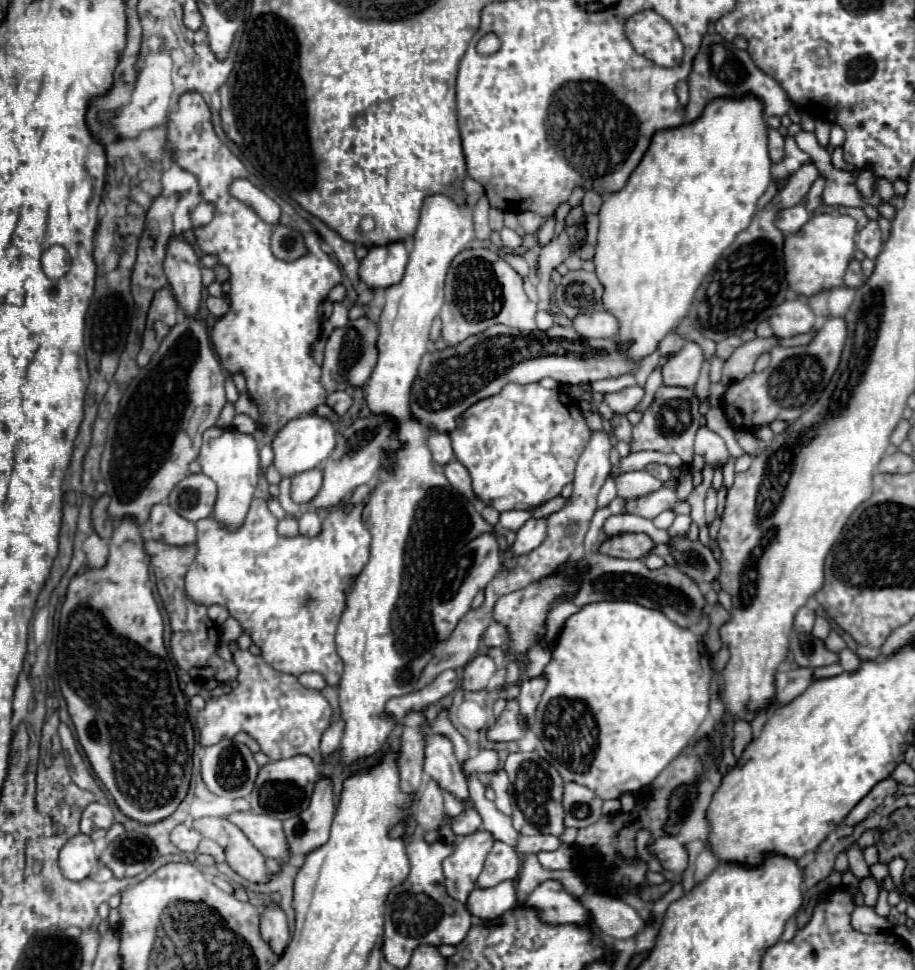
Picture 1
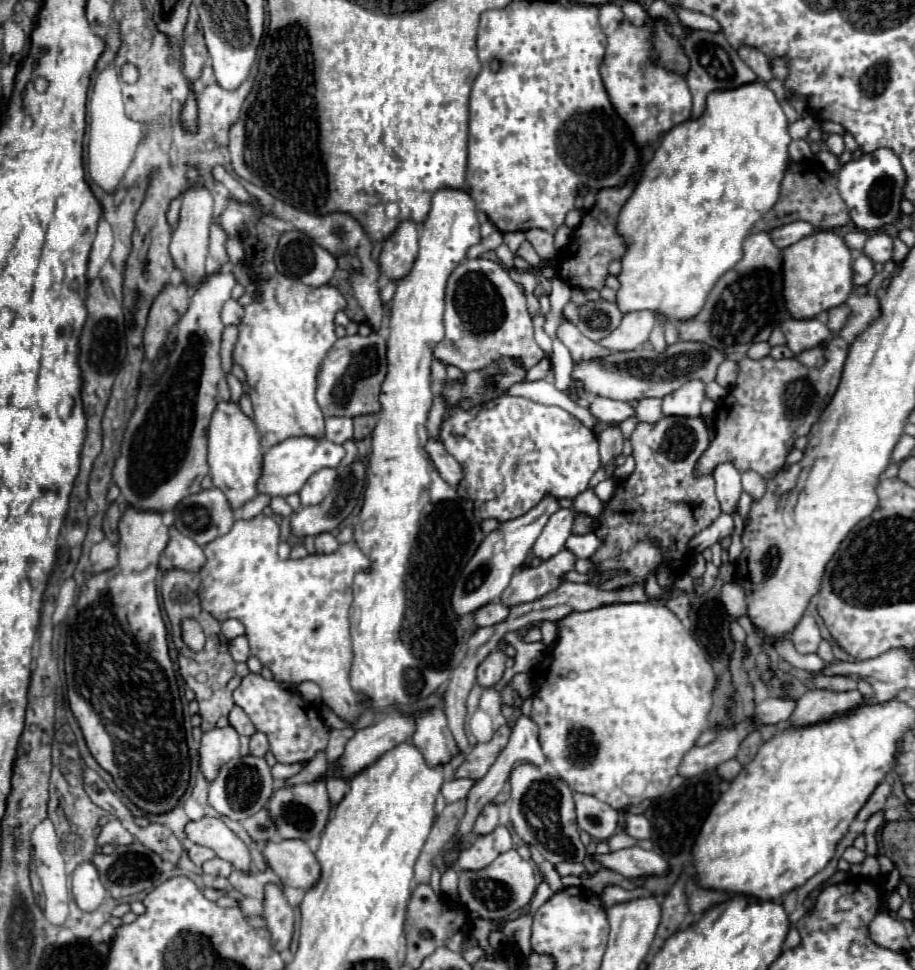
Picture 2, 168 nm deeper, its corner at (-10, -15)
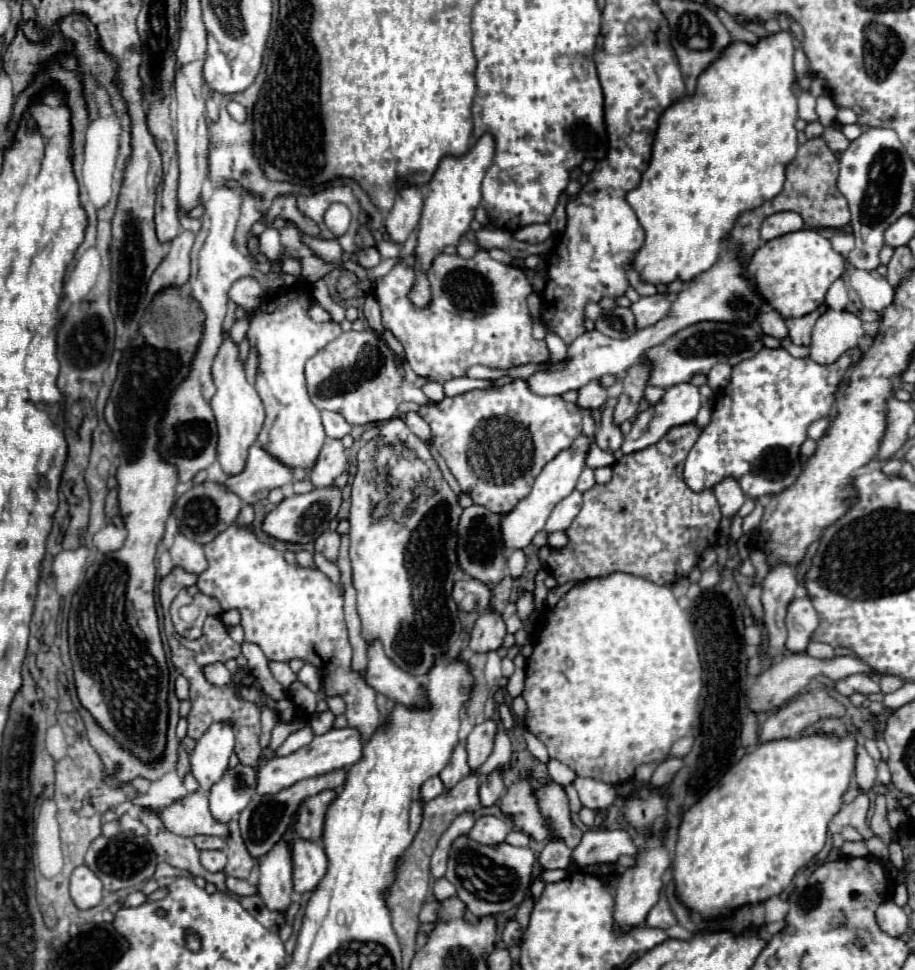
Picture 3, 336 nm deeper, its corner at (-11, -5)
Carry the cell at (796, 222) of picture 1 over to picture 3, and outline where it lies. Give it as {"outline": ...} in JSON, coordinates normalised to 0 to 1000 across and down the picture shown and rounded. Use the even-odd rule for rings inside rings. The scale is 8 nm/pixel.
{"outline":[[[854,218],[854,220],[847,220],[847,222],[836,226],[836,230],[832,234],[832,244],[836,248],[840,248],[840,246],[847,246],[847,244],[873,238],[873,236],[878,236],[878,232],[880,230],[878,230],[878,224],[873,220]]]}

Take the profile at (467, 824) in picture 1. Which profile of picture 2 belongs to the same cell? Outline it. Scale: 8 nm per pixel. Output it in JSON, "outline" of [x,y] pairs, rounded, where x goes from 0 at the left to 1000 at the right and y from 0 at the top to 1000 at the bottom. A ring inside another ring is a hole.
{"outline":[[[533,828],[527,838],[522,840],[520,844],[520,851],[518,851],[518,859],[520,861],[531,861],[531,859],[538,859],[544,851],[544,830],[542,828]]]}

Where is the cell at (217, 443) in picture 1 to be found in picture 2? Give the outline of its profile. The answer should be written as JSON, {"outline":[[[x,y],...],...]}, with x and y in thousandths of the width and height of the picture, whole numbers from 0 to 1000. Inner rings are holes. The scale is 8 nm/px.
{"outline":[[[243,413],[232,426],[227,440],[227,479],[234,502],[243,504],[254,523],[262,523],[280,512],[280,494],[286,481],[286,461],[284,446],[278,434],[264,426],[262,418],[256,413]]]}

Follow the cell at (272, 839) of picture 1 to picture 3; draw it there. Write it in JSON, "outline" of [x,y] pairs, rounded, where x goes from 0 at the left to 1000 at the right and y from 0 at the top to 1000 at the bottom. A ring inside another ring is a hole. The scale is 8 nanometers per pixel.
{"outline":[[[318,865],[316,867],[320,886],[320,912],[325,921],[342,919],[353,902],[357,900],[357,884],[346,867]]]}

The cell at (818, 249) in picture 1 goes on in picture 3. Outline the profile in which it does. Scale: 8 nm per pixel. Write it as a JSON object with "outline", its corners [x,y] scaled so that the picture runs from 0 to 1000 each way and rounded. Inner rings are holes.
{"outline":[[[875,236],[869,240],[860,240],[856,244],[838,248],[830,255],[821,269],[821,281],[825,281],[825,290],[830,290],[830,298],[834,298],[834,306],[843,310],[843,314],[860,327],[878,327],[891,321],[904,304],[908,292],[913,292],[923,279],[923,265],[908,255],[908,248],[902,246],[891,236]]]}

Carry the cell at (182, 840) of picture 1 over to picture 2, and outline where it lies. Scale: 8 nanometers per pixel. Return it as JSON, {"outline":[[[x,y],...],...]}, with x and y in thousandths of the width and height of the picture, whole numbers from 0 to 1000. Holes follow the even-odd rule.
{"outline":[[[208,871],[208,875],[205,875],[205,884],[210,886],[210,890],[214,890],[214,892],[219,894],[223,888],[234,886],[236,881],[234,881],[234,877],[227,875],[227,873],[221,873],[221,871]]]}

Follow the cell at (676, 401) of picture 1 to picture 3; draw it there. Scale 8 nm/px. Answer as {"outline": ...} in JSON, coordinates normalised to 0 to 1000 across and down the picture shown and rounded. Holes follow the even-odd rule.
{"outline":[[[760,436],[733,440],[720,457],[694,465],[690,469],[681,469],[670,479],[670,494],[666,498],[648,500],[644,506],[637,508],[637,523],[620,545],[624,560],[615,564],[611,570],[589,566],[589,578],[600,582],[604,595],[611,601],[663,595],[672,589],[679,589],[709,597],[718,603],[733,603],[740,597],[751,595],[755,591],[755,587],[764,580],[768,566],[784,560],[788,539],[788,525],[779,506],[757,506],[746,496],[746,479],[751,467],[760,459],[764,448],[766,442]]]}

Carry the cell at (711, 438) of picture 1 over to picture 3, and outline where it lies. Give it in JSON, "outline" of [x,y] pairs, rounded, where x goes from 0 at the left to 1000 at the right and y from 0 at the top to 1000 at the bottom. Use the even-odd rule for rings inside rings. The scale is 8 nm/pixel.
{"outline":[[[792,492],[790,496],[786,496],[781,502],[779,502],[779,508],[788,521],[788,529],[790,529],[790,535],[788,535],[788,549],[790,552],[797,552],[797,539],[799,539],[799,533],[805,531],[805,527],[810,525],[812,516],[814,516],[814,508],[810,506],[808,498],[803,492]]]}

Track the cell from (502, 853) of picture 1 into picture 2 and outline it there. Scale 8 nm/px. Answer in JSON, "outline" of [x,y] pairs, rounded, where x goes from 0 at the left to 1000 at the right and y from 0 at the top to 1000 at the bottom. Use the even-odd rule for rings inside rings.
{"outline":[[[557,875],[536,894],[529,894],[527,898],[501,898],[501,923],[503,931],[511,937],[514,947],[531,945],[531,947],[557,947],[564,945],[570,937],[575,937],[586,921],[586,896],[579,888],[573,888],[564,875]]]}

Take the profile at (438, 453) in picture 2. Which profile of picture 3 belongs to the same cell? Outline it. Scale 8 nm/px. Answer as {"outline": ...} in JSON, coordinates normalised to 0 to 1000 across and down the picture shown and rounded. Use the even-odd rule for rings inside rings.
{"outline":[[[445,426],[445,428],[443,428],[443,436],[445,436],[445,440],[447,440],[458,453],[462,453],[464,457],[473,457],[473,446],[471,446],[469,436],[467,436],[464,432],[460,432],[456,426]]]}

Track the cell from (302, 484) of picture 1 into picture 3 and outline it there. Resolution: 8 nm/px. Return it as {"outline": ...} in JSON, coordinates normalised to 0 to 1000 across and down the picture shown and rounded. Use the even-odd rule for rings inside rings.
{"outline":[[[357,453],[344,479],[338,484],[338,496],[344,502],[360,502],[377,486],[379,469],[370,453]]]}

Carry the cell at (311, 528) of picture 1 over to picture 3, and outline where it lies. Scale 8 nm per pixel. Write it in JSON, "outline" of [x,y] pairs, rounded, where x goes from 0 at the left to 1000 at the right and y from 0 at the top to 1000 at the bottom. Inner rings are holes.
{"outline":[[[355,547],[344,558],[344,568],[353,570],[357,576],[366,578],[370,568],[370,549],[368,547]]]}

